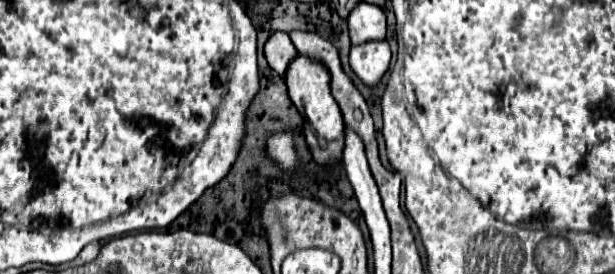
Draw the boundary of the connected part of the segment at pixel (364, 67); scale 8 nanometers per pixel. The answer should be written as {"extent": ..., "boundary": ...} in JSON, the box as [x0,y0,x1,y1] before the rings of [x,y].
{"extent":[349,42,391,86],"boundary":[[[373,42],[373,44],[361,44],[357,48],[351,48],[349,54],[349,66],[351,70],[361,78],[365,86],[377,86],[385,72],[389,70],[391,62],[391,50],[387,42]]]}

